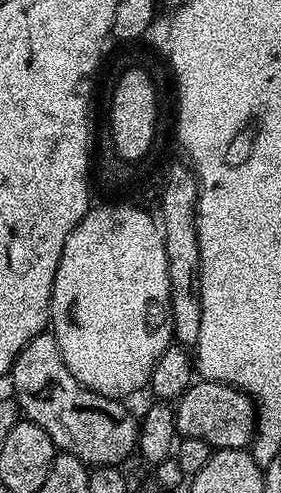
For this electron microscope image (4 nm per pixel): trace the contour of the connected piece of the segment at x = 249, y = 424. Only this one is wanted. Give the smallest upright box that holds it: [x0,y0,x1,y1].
[175,380,256,449]

